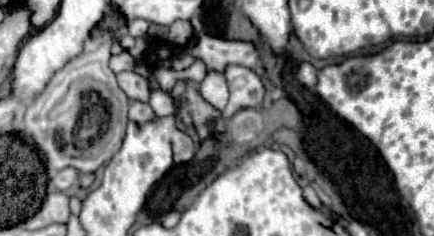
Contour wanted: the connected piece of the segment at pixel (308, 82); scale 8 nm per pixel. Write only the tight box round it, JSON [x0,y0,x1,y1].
[296,63,318,87]

